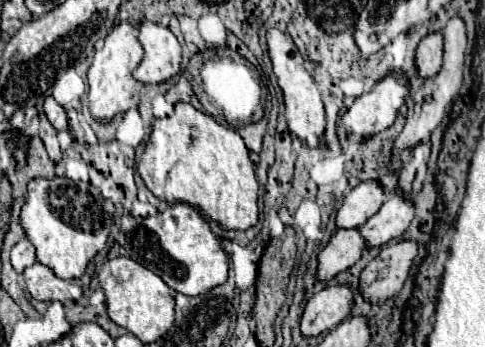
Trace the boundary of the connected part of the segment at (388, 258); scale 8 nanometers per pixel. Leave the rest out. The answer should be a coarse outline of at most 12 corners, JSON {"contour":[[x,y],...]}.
{"contour":[[415,240],[387,244],[361,274],[359,290],[383,304],[403,288]]}

